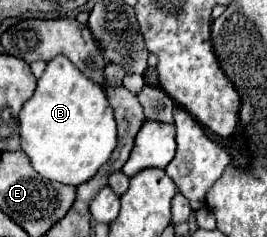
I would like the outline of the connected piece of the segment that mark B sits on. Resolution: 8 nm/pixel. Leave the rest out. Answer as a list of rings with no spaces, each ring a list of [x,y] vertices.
[[[56,56],[50,60],[32,98],[20,110],[20,148],[40,176],[68,186],[88,182],[116,148],[116,122],[104,90],[90,82],[76,66],[72,66],[72,62],[68,62],[68,58]]]

